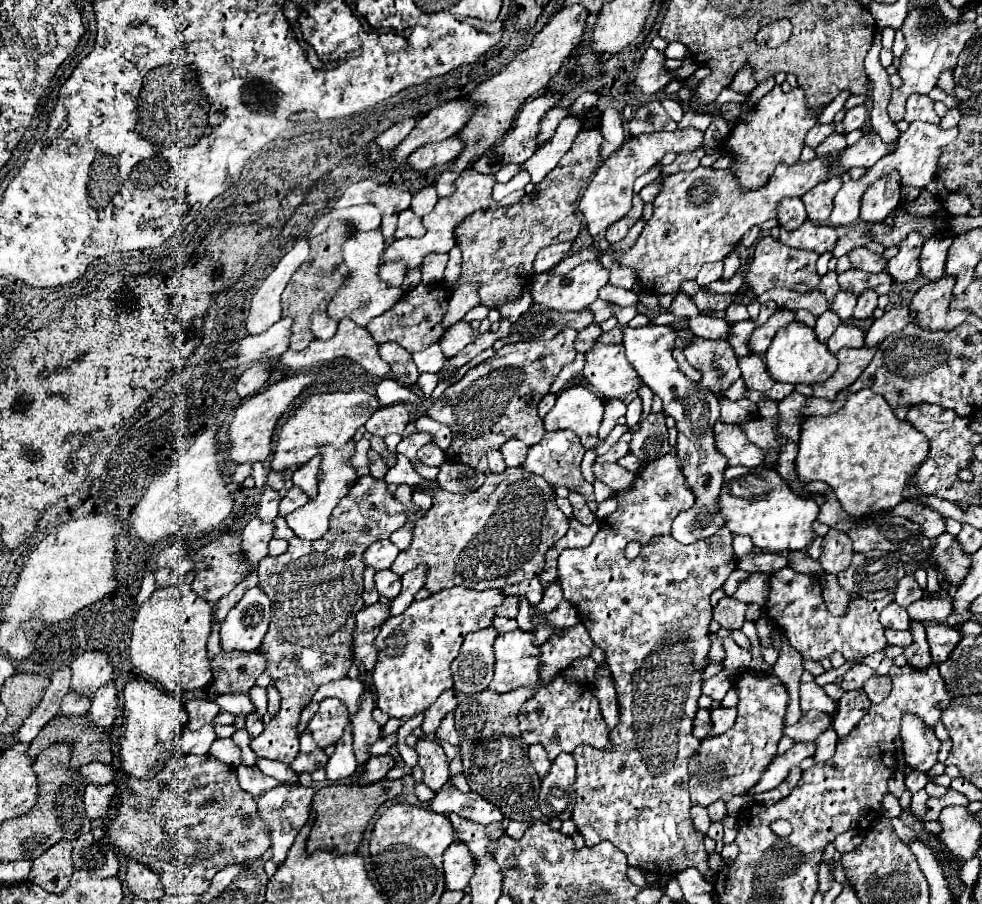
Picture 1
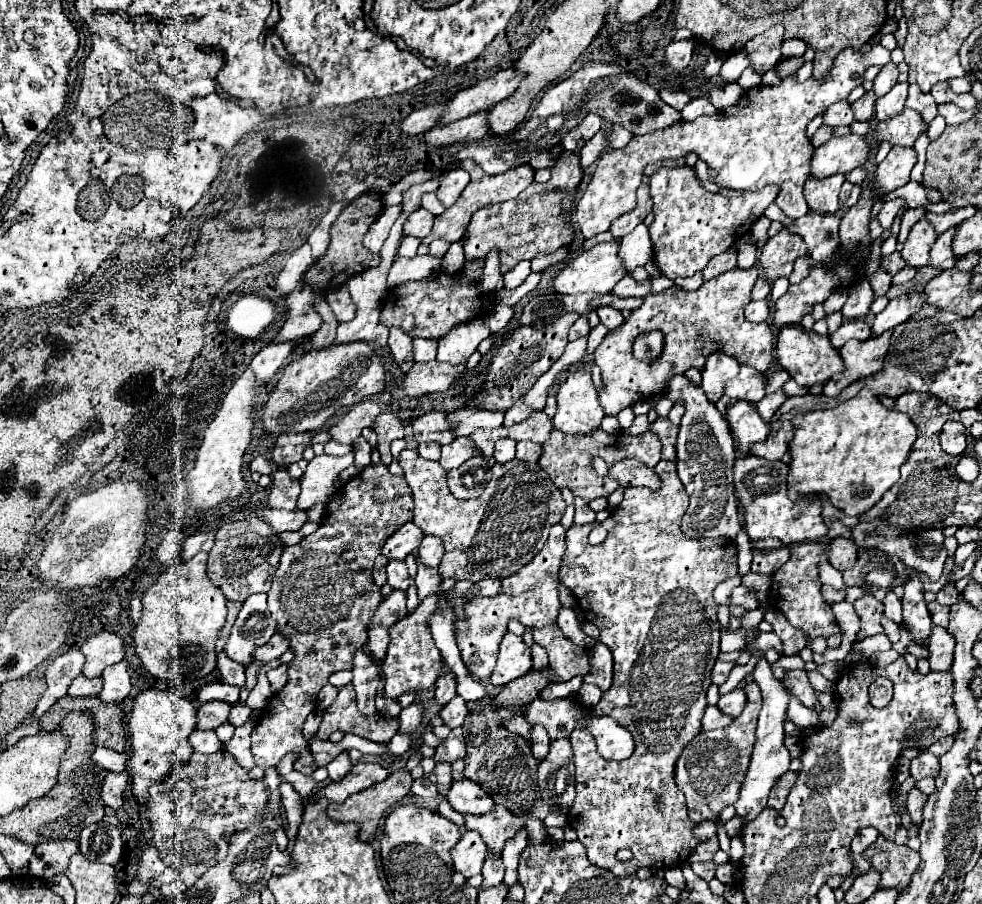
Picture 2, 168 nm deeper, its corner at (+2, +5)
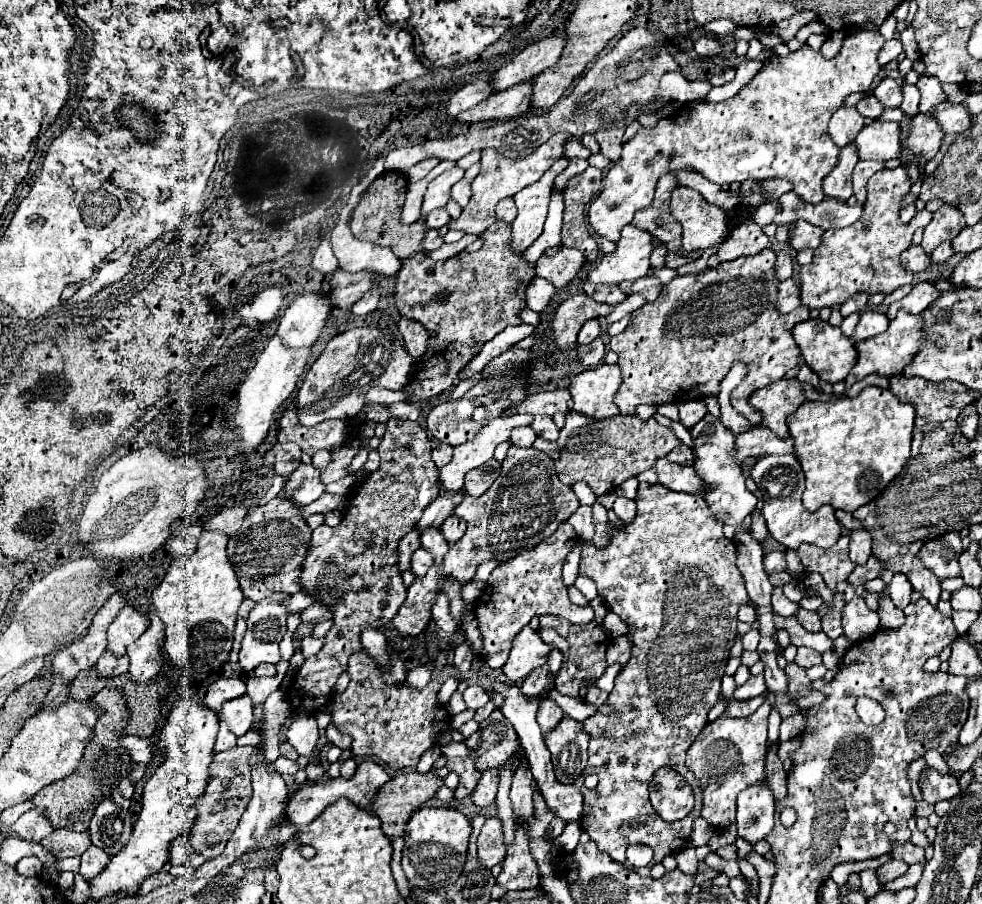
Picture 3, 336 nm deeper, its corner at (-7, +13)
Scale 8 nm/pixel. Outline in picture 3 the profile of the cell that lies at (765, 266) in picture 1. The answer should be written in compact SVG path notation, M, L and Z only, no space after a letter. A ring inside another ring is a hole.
M799 220L795 224L795 232L793 232L793 238L789 242L789 246L799 252L803 248L811 248L815 250L819 244L821 244L821 238L823 238L823 230L819 230L817 226L809 224L807 220Z

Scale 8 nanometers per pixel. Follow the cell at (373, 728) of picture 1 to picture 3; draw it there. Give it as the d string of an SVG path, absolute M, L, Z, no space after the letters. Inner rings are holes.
M365 628L365 630L361 632L361 644L363 644L363 648L365 648L381 666L389 664L387 638L385 638L379 630L375 630L375 628Z

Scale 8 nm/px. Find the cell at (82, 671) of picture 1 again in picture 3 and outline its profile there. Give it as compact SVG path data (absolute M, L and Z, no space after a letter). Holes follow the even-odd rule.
M133 606L121 608L117 618L111 622L107 630L107 640L109 640L107 650L115 652L117 656L123 656L127 646L135 642L135 638L139 638L147 630L147 626L149 626L147 614L135 610Z

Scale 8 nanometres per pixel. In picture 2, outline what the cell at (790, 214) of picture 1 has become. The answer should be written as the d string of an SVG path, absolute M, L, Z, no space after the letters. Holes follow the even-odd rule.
M876 44L868 54L860 54L858 50L842 50L826 80L808 78L806 82L798 84L792 76L788 76L778 86L756 86L746 90L738 104L720 110L714 116L700 116L692 122L680 120L664 130L634 136L620 150L610 148L602 154L602 158L598 158L592 180L576 204L576 220L582 236L592 238L598 232L606 232L612 220L636 206L636 190L646 164L664 158L682 158L686 152L696 152L698 158L718 172L716 184L732 190L748 190L750 178L760 178L760 160L766 160L766 176L776 178L780 186L776 204L788 218L804 216L808 212L808 204L804 200L804 182L808 178L810 154L814 152L806 138L808 122L822 114L830 104L846 100L848 94L862 84L862 74L868 66L884 66L888 62L890 50L880 44Z

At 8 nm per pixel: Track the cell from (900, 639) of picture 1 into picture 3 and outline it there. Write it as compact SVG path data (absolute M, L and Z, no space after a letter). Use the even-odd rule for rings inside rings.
M883 590L881 596L883 596L883 598L879 600L879 616L881 616L881 624L887 626L887 628L903 626L903 622L905 622L905 614L903 614L903 610L899 610L899 608L891 602L887 590Z

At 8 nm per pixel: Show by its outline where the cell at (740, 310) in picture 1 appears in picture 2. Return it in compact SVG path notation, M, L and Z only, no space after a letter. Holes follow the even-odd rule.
M766 300L748 302L744 306L744 316L746 316L748 322L766 322L768 320L768 314L770 314L770 308L768 308L768 302Z

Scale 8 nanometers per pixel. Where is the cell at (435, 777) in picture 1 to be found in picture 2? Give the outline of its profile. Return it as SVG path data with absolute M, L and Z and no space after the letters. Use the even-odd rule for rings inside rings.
M438 762L438 764L436 764L436 768L434 768L434 776L436 776L438 792L440 792L442 796L446 796L446 790L450 788L450 782L452 782L450 764L448 764L448 762Z

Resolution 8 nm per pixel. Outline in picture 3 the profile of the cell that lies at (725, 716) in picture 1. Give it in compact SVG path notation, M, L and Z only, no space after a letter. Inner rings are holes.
M759 674L759 676L751 676L743 686L739 686L739 688L735 690L733 698L737 698L737 700L751 700L751 698L763 694L765 690L767 690L765 678L763 678L763 674Z

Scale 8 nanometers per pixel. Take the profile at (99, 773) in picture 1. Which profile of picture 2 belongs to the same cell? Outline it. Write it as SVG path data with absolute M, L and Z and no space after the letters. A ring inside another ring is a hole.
M96 748L90 758L92 758L92 762L96 762L98 766L102 766L104 770L110 770L110 772L126 770L126 754L114 752L110 748Z

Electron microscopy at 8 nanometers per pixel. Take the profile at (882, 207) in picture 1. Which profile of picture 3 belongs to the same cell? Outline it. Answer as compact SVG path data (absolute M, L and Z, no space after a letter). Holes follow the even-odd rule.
M931 112L925 114L917 114L913 118L913 126L911 126L911 136L907 138L907 146L909 150L919 158L925 156L927 160L931 160L941 146L943 140L943 130L939 126L939 122L935 120L935 116Z

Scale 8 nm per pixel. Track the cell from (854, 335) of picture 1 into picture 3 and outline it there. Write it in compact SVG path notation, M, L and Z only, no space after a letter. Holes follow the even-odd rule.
M867 310L867 312L861 314L861 320L857 324L853 340L867 340L867 338L871 338L871 336L881 334L883 330L887 330L887 326L889 326L889 318L885 314Z

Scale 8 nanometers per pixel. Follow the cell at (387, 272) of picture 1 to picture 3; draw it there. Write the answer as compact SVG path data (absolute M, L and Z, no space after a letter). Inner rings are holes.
M427 230L421 248L427 250L427 252L431 252L431 250L437 250L441 244L443 244L443 238L439 236L439 232L437 230Z

